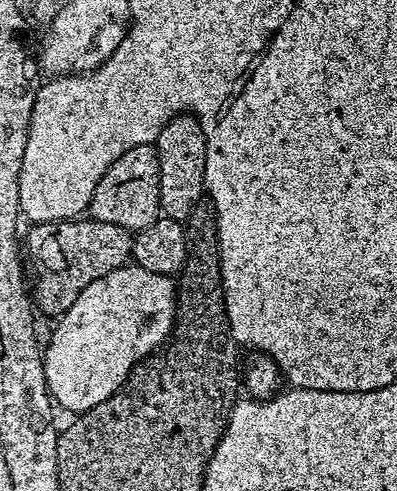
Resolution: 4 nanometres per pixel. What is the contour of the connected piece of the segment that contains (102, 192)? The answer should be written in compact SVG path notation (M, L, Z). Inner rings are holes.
M157 145L128 148L128 152L120 156L120 160L113 162L108 172L100 176L100 184L96 184L96 192L92 192L88 214L93 221L116 224L131 232L156 224L158 219L163 217Z

